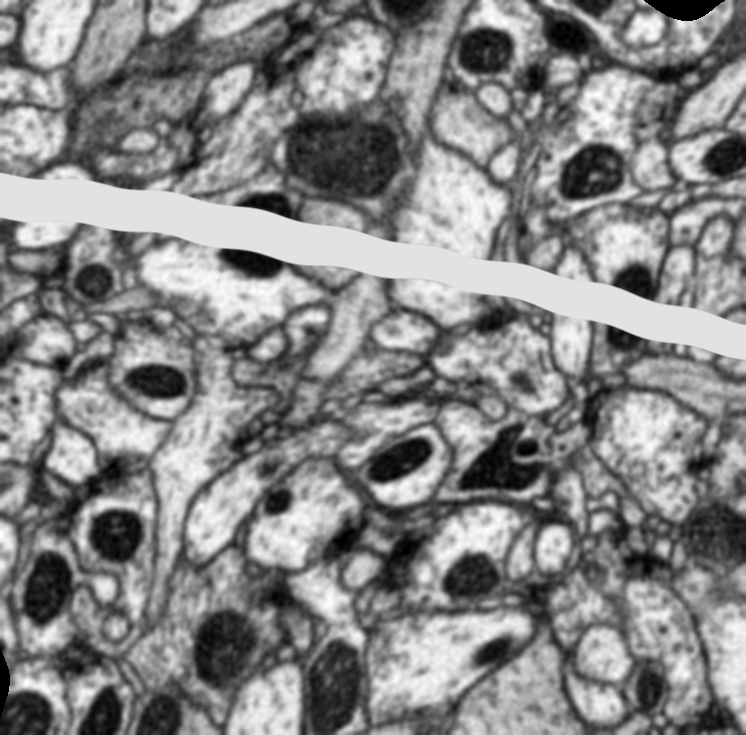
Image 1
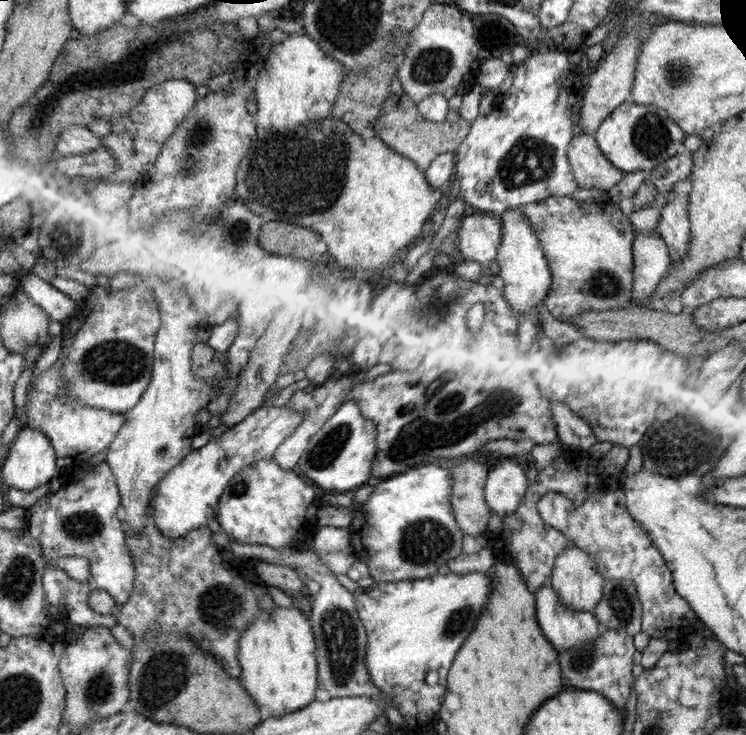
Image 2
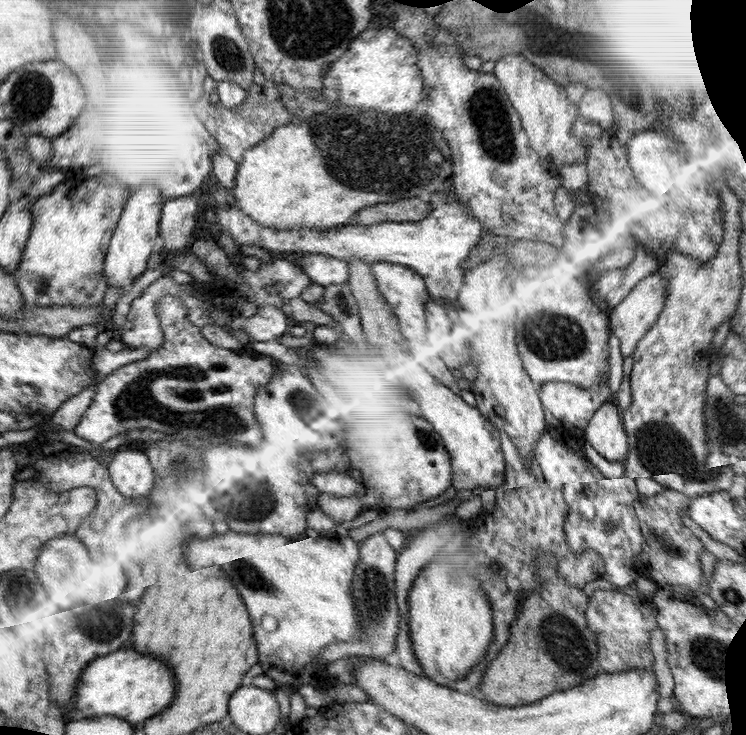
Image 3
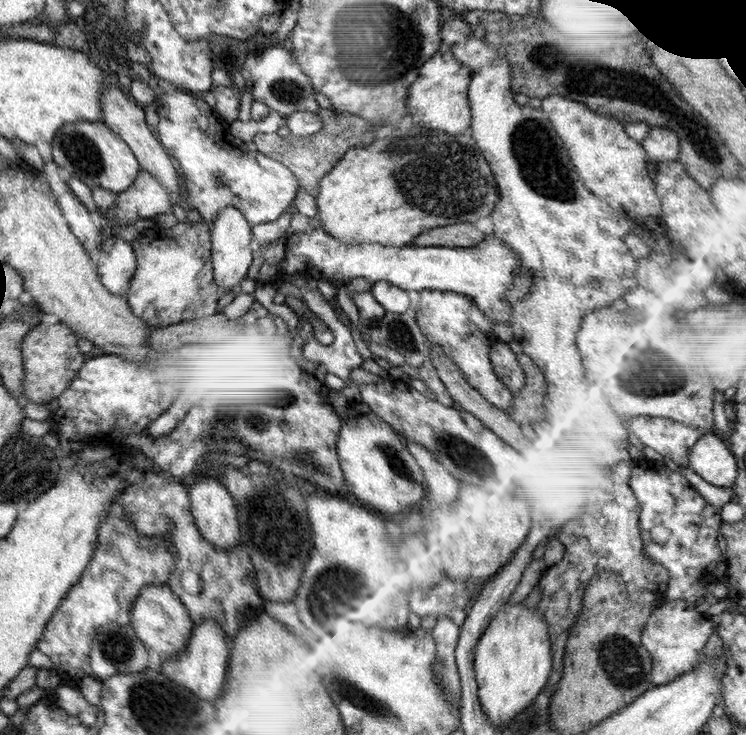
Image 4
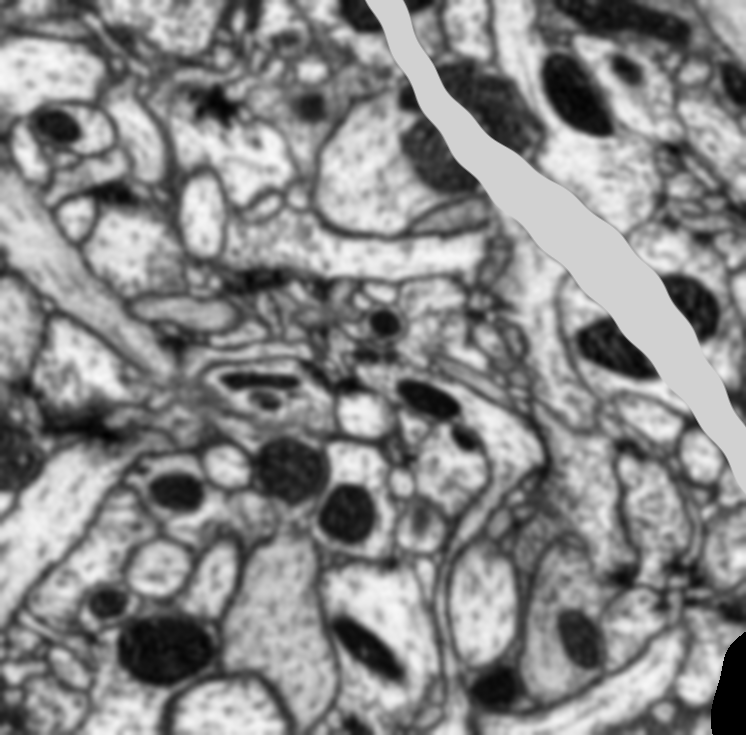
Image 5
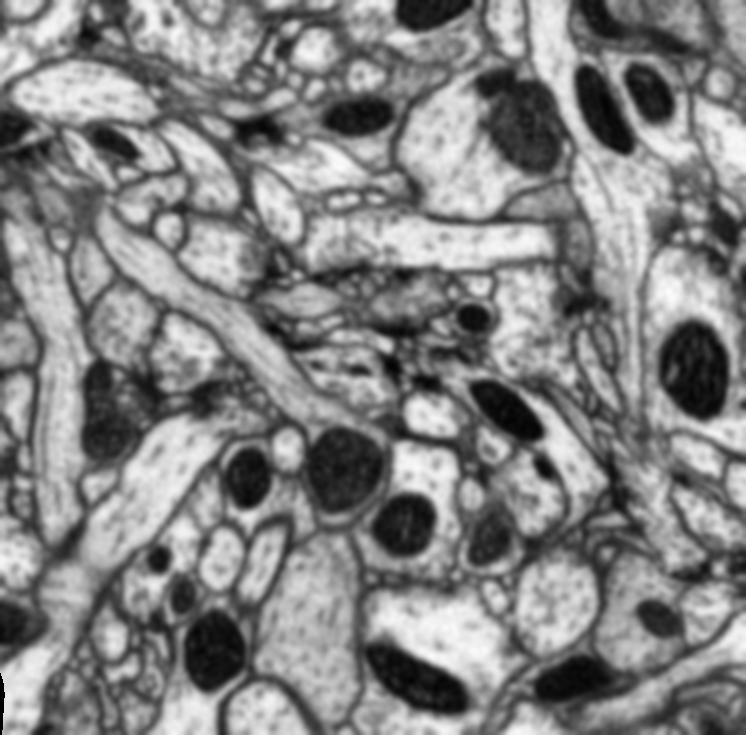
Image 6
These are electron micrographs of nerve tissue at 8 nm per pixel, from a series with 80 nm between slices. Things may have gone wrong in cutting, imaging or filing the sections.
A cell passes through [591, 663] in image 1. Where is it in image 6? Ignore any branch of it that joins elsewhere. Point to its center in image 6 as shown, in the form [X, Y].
[223, 559]

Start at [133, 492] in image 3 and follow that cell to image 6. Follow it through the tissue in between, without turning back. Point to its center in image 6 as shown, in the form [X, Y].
[290, 449]

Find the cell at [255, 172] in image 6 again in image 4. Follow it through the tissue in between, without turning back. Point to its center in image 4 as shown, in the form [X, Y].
[232, 236]

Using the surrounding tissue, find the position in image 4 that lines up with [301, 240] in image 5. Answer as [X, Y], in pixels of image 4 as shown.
[321, 243]

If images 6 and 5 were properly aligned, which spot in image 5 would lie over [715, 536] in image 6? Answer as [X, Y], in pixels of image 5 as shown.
[657, 525]

